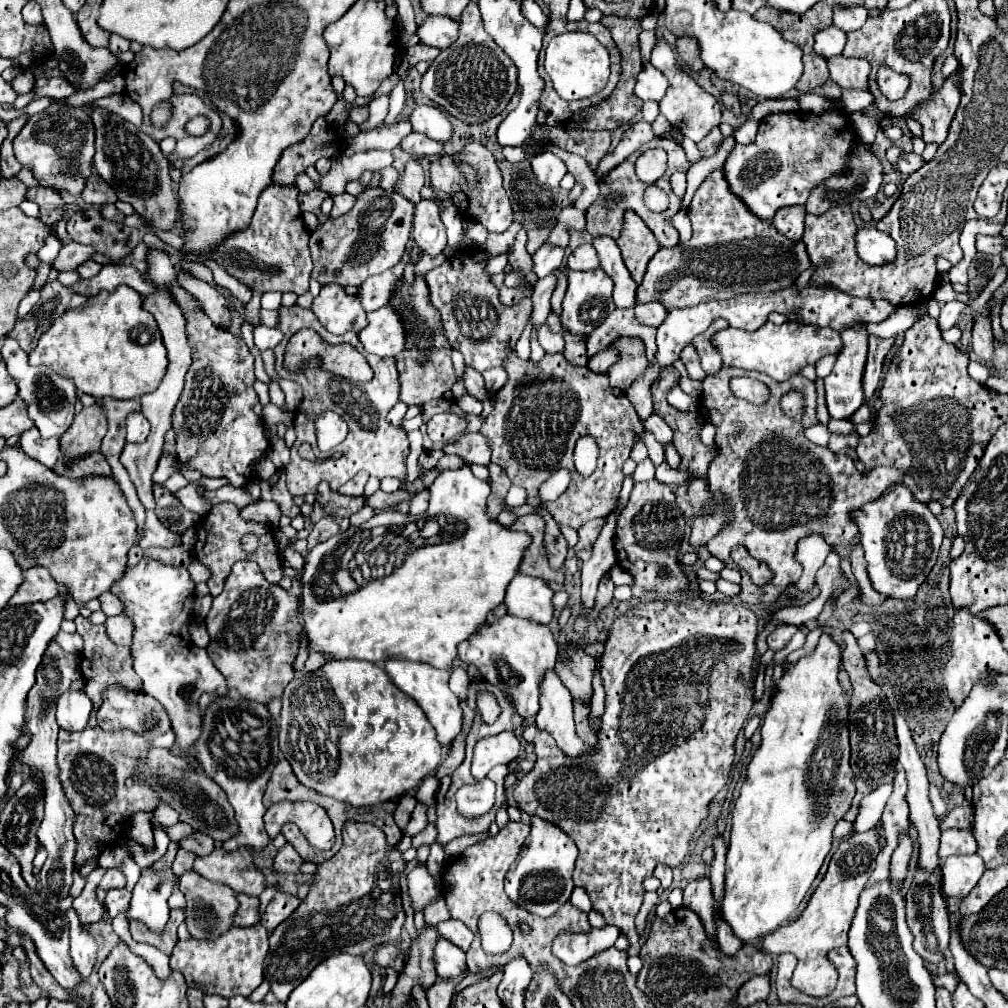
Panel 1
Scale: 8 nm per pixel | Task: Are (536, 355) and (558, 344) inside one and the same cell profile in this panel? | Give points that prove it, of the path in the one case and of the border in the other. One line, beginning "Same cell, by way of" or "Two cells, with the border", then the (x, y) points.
Two cells, with the border (540, 326), (541, 329), (539, 330), (538, 340), (541, 346), (546, 351), (546, 353)

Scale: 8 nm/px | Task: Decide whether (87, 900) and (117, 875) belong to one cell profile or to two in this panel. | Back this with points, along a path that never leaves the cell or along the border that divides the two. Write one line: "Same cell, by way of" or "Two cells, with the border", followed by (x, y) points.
Two cells, with the border (105, 907), (97, 900), (96, 891), (97, 886), (99, 886), (99, 882), (101, 882), (107, 870)

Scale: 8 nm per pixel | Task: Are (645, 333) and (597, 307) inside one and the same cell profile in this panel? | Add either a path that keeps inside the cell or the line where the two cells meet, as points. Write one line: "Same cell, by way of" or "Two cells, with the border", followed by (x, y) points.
Two cells, with the border (586, 337), (610, 313), (613, 313), (616, 307)

